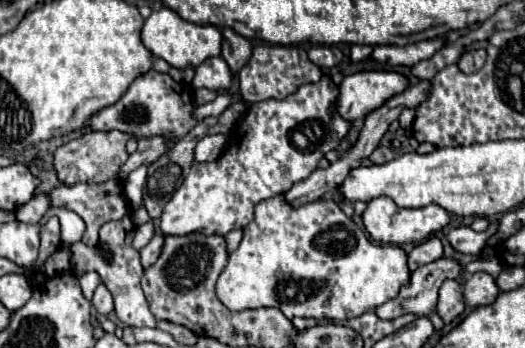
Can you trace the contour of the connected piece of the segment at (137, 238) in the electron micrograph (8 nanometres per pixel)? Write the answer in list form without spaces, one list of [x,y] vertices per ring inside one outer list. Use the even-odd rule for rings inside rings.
[[[152,221],[138,226],[134,232],[132,247],[136,250],[140,250],[142,247],[146,246],[150,239],[152,239],[152,237],[155,235],[154,230],[154,224]]]

